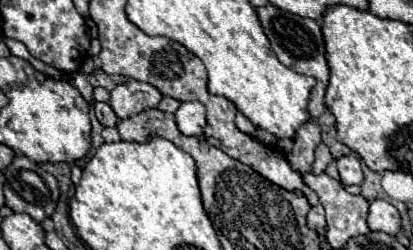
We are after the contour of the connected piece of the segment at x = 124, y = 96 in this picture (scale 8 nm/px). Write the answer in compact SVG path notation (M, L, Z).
M128 81L116 85L116 89L110 93L110 107L120 119L128 119L140 111L158 107L162 95L156 87L142 81Z

